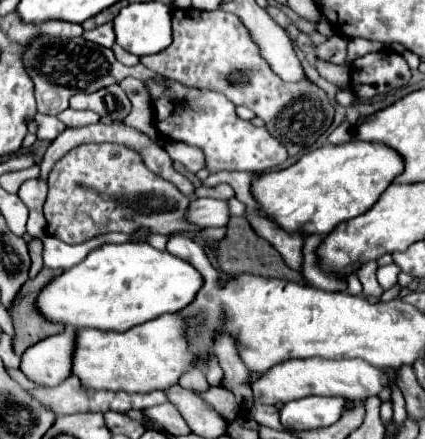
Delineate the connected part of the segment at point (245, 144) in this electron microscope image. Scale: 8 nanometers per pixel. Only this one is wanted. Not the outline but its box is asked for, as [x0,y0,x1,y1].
[145,80,287,174]

